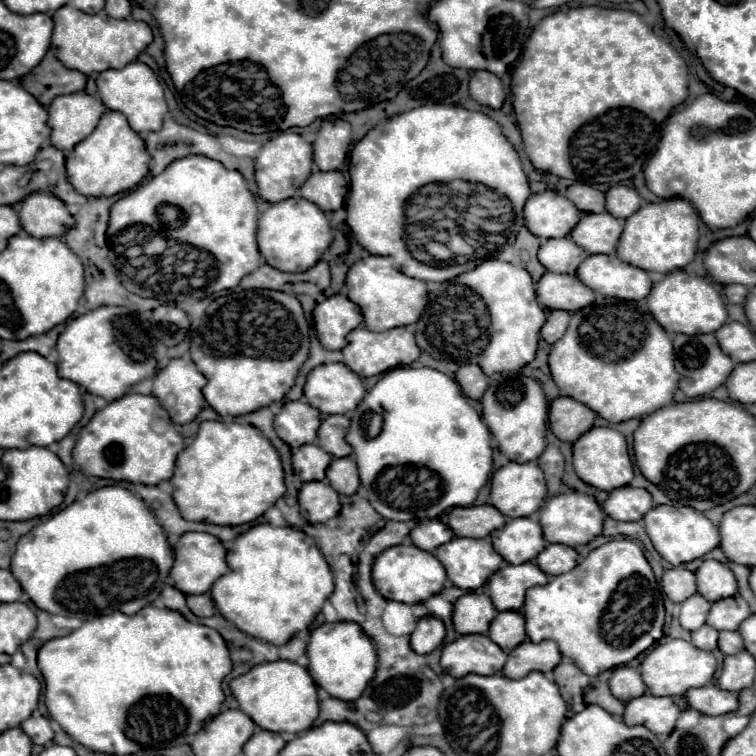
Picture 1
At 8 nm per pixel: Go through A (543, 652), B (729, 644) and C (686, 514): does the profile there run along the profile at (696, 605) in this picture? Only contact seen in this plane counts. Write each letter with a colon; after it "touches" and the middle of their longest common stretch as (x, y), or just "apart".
A: apart
B: apart
C: apart

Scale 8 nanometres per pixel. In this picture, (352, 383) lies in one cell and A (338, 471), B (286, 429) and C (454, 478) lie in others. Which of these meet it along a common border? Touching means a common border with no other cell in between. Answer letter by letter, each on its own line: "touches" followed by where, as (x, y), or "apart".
A: apart
B: touches (313, 407)
C: touches (359, 403)

